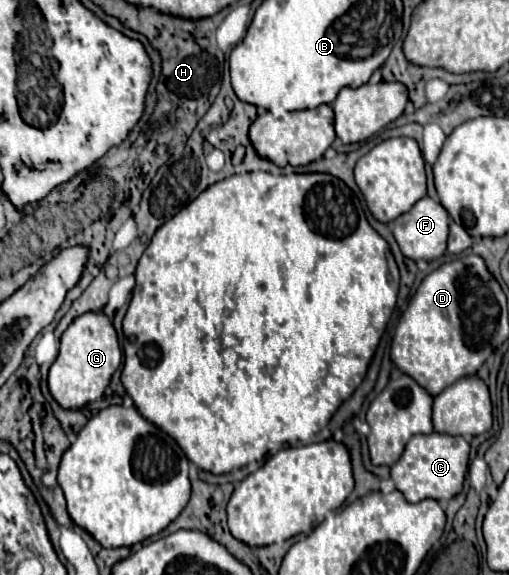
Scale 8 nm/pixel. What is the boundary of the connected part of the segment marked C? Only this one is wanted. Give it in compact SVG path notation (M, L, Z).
M430 433L430 435L414 435L402 457L392 465L390 477L394 479L394 485L410 503L418 503L426 497L430 499L450 499L462 491L466 469L468 469L468 455L470 445L460 435L448 435L448 433Z

